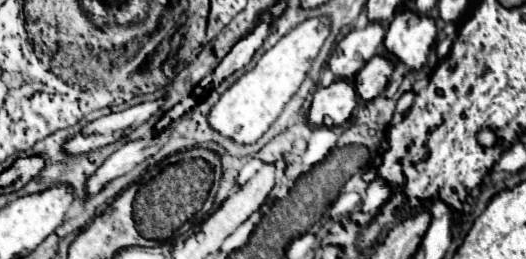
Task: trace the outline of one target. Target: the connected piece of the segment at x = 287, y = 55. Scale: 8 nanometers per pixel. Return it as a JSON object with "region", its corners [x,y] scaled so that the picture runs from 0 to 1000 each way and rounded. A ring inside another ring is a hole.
{"region":[[[587,69],[584,85],[572,85],[561,116],[542,131],[515,193],[508,193],[496,216],[485,263],[466,278],[401,417],[394,448],[397,486],[451,556],[489,548],[527,463],[542,402],[565,363],[622,131],[625,131],[625,85],[618,69]]]}

